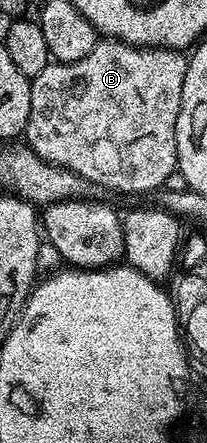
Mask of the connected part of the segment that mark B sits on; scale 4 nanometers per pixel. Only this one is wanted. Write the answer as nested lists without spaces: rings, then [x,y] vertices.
[[[108,38],[98,39],[95,50],[91,50],[91,54],[87,54],[87,58],[79,58],[79,62],[71,62],[70,64],[58,64],[56,62],[50,62],[43,70],[39,70],[37,76],[32,77],[31,80],[31,118],[27,118],[27,126],[23,133],[24,143],[36,154],[39,158],[43,158],[45,163],[54,164],[56,168],[66,168],[68,172],[74,172],[76,176],[82,176],[85,180],[88,180],[90,185],[96,186],[97,184],[101,188],[110,188],[113,192],[153,192],[164,189],[167,178],[173,172],[177,171],[177,143],[175,142],[175,126],[177,125],[177,119],[179,118],[179,106],[181,105],[181,99],[183,98],[183,78],[187,78],[187,66],[189,61],[184,51],[176,48],[137,48],[133,44],[124,44],[121,40],[111,40]]]

